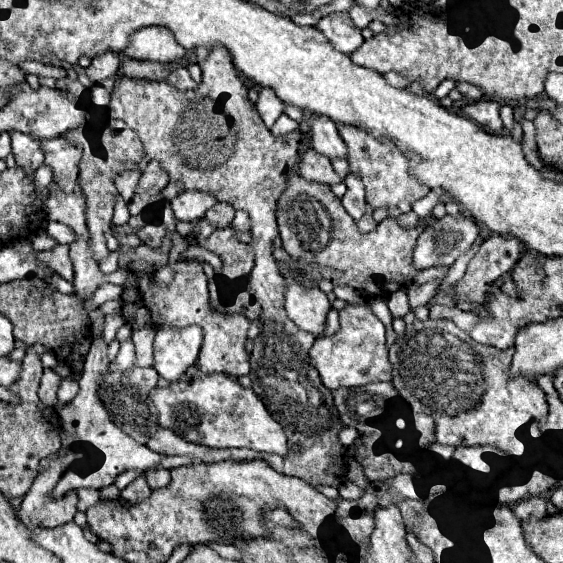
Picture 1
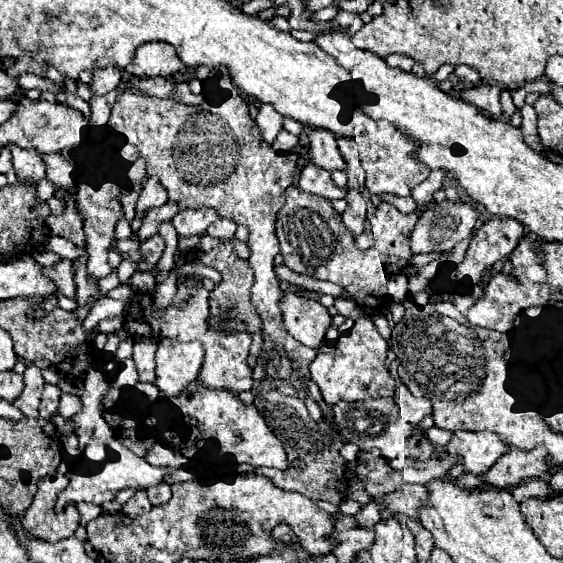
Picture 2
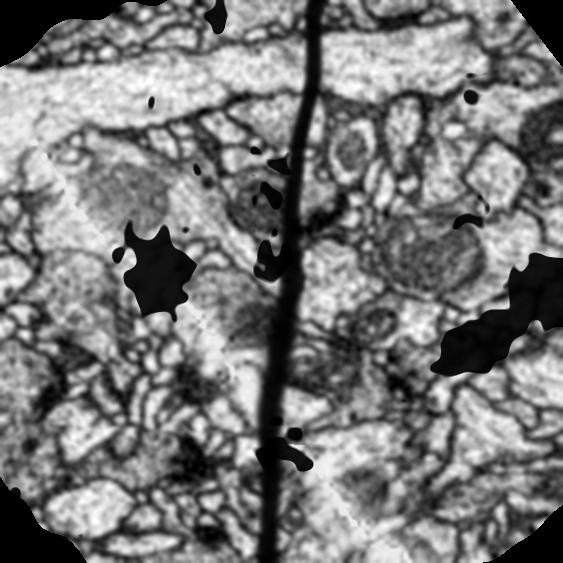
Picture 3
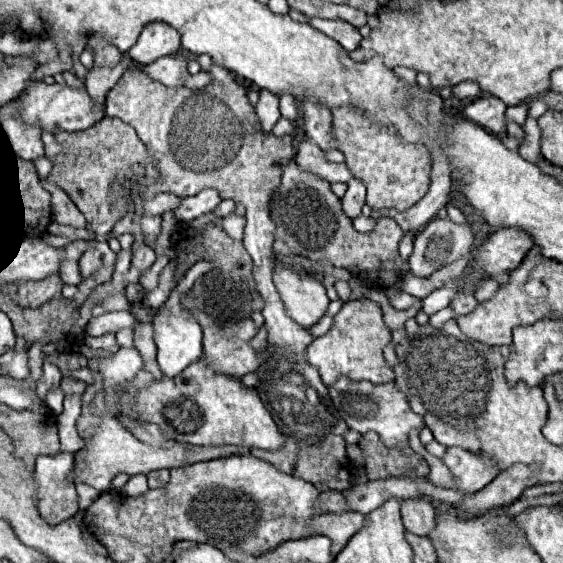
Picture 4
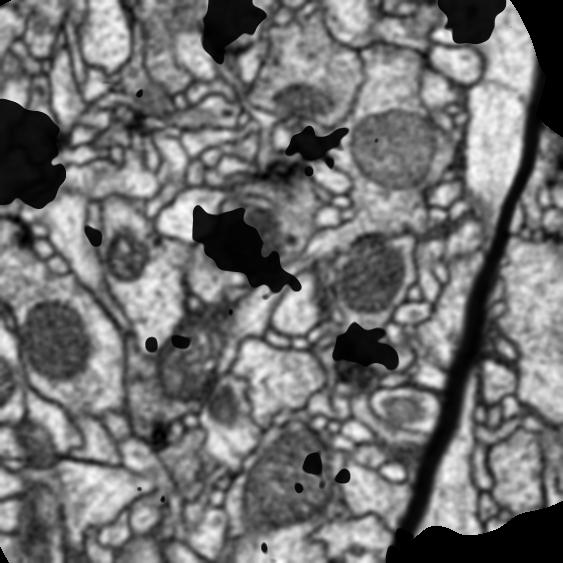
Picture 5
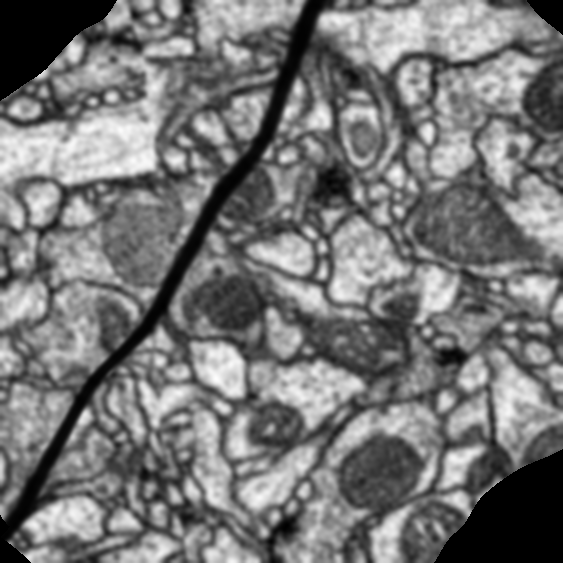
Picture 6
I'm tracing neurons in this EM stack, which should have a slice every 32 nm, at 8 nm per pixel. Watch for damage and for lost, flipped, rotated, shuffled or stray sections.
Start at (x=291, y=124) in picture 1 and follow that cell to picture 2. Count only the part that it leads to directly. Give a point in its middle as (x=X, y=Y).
(x=287, y=141)

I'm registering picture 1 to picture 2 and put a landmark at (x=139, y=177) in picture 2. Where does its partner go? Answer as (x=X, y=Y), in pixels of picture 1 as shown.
(x=138, y=161)

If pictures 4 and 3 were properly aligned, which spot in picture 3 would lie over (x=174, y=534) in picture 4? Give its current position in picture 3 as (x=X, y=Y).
(x=339, y=555)

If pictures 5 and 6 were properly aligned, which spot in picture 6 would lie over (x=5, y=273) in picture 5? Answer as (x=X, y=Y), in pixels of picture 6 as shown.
(x=325, y=539)

